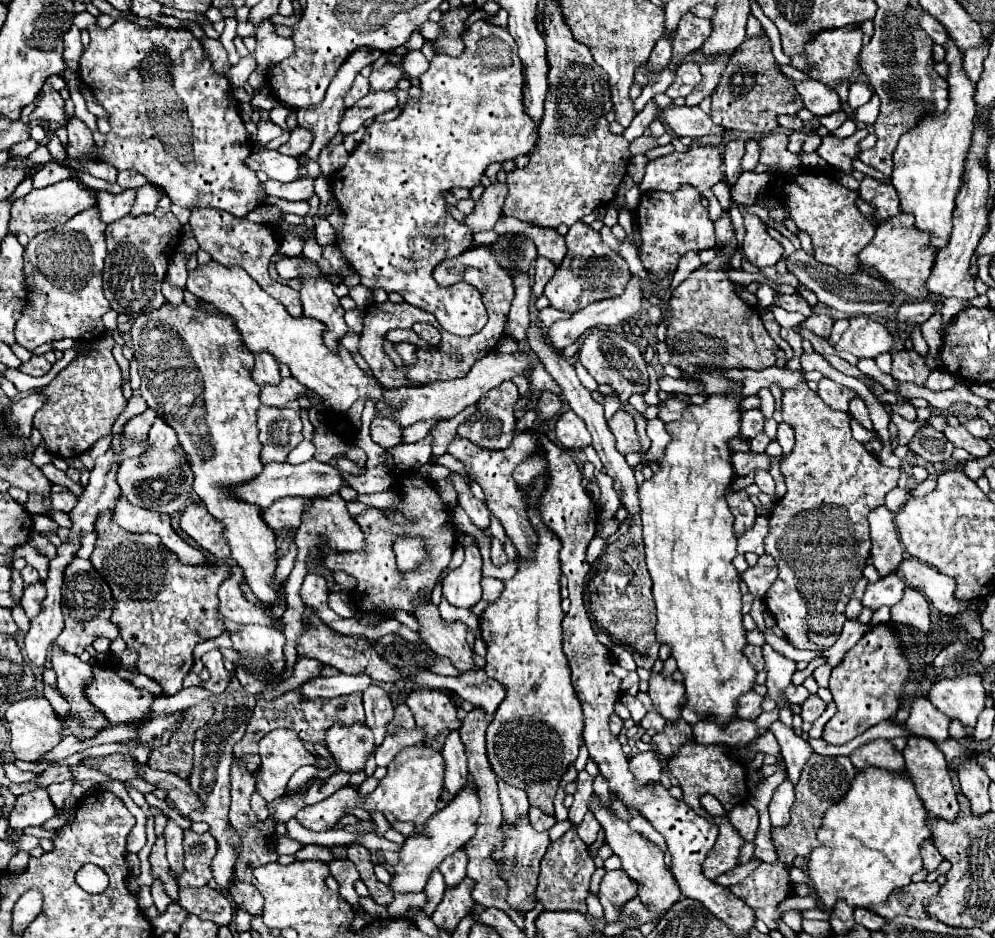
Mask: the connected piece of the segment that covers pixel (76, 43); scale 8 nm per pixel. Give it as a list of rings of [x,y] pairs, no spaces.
[[[71,25],[63,37],[63,59],[65,61],[79,61],[83,47],[81,47],[81,31]]]

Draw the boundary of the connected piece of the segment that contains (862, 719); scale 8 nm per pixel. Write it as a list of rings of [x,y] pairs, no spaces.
[[[879,625],[867,631],[861,641],[845,655],[843,663],[831,671],[829,689],[833,693],[837,713],[827,721],[823,739],[831,745],[843,745],[879,721],[895,717],[899,709],[899,695],[907,683],[907,677],[909,661],[905,659],[893,629]]]

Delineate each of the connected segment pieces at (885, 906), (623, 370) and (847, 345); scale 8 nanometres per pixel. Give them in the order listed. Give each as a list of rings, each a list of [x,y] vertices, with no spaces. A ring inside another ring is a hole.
[[[909,883],[907,887],[895,889],[889,899],[881,905],[873,905],[871,911],[879,913],[885,919],[893,919],[897,915],[909,915],[909,917],[929,917],[923,909],[923,899],[933,897],[939,889],[939,883]]]
[[[593,329],[583,339],[577,359],[599,385],[613,387],[613,391],[617,391],[623,403],[627,403],[631,395],[643,395],[649,389],[649,373],[645,367],[645,359],[641,351],[631,341],[627,341],[619,329]]]
[[[853,317],[849,329],[835,343],[835,351],[847,351],[859,359],[877,357],[893,349],[893,335],[881,323],[867,317]]]

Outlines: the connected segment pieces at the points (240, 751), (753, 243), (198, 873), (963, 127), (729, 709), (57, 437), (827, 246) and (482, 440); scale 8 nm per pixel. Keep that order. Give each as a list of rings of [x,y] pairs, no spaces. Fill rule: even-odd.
[[[295,689],[295,691],[289,691],[289,693],[285,693],[283,697],[271,701],[271,703],[257,701],[257,707],[251,715],[251,721],[247,725],[247,731],[245,731],[243,739],[233,747],[233,755],[235,755],[235,759],[241,759],[245,763],[245,769],[249,769],[249,773],[257,773],[259,771],[257,743],[265,733],[269,733],[277,727],[285,727],[285,729],[295,731],[303,741],[323,743],[327,729],[331,729],[333,725],[355,725],[357,721],[365,723],[365,711],[363,711],[361,695],[341,695],[337,699],[305,701],[305,699],[301,699],[301,695]]]
[[[743,213],[745,217],[745,239],[743,239],[743,253],[747,255],[747,259],[757,265],[759,269],[775,265],[781,255],[783,255],[783,247],[779,241],[775,241],[769,231],[767,225],[751,213]]]
[[[185,829],[185,861],[183,867],[185,871],[181,877],[177,877],[179,887],[203,887],[207,885],[213,875],[211,875],[211,859],[217,853],[217,843],[211,833],[197,835],[191,829]]]
[[[951,37],[943,47],[947,51],[945,63],[949,65],[949,107],[935,119],[921,117],[921,121],[913,129],[901,135],[899,145],[893,153],[895,167],[891,173],[893,187],[899,193],[901,211],[915,215],[917,229],[929,231],[931,245],[937,249],[949,243],[953,205],[957,189],[961,189],[961,173],[965,173],[965,153],[969,151],[969,133],[973,133],[973,117],[977,113],[977,105],[973,105],[973,89],[977,87],[965,77],[965,71],[961,69],[963,53],[957,49]]]
[[[741,389],[731,393],[709,395],[703,405],[689,403],[685,417],[681,421],[667,423],[671,443],[665,447],[663,457],[657,461],[659,471],[651,479],[645,479],[639,489],[641,519],[643,519],[643,543],[645,561],[653,579],[653,597],[657,605],[657,625],[655,633],[661,643],[673,649],[673,657],[679,671],[685,675],[683,683],[687,689],[687,705],[683,709],[683,719],[687,723],[697,723],[705,717],[697,713],[713,713],[715,723],[725,725],[735,719],[739,695],[753,689],[755,669],[743,655],[745,629],[741,625],[741,593],[739,593],[739,573],[733,567],[733,557],[737,555],[737,537],[733,533],[733,515],[725,501],[725,493],[733,483],[731,467],[731,445],[729,441],[739,437],[741,413]]]
[[[105,333],[93,343],[87,355],[73,359],[49,385],[39,389],[45,395],[45,405],[35,413],[35,429],[43,435],[49,453],[73,459],[89,451],[97,439],[111,433],[113,421],[127,405],[121,393],[121,371],[111,353],[113,345],[113,335]]]
[[[781,131],[769,133],[759,139],[761,147],[761,163],[769,165],[771,169],[783,169],[783,171],[773,171],[775,181],[771,183],[769,191],[765,195],[777,197],[777,207],[769,209],[769,215],[773,221],[783,221],[785,213],[791,213],[791,219],[795,225],[809,233],[815,249],[815,259],[825,265],[837,267],[841,273],[857,273],[859,271],[859,251],[869,245],[869,241],[875,235],[875,227],[859,213],[855,199],[857,191],[851,191],[843,187],[839,181],[825,177],[823,173],[799,173],[797,167],[801,163],[799,155],[793,155],[787,151],[787,141],[789,137]]]
[[[511,381],[491,389],[485,397],[479,399],[473,419],[463,423],[457,433],[481,449],[507,449],[513,439],[513,411],[517,399],[517,387]]]

